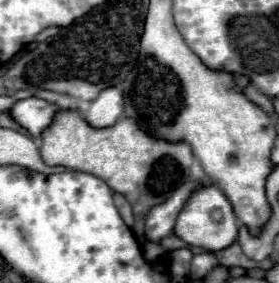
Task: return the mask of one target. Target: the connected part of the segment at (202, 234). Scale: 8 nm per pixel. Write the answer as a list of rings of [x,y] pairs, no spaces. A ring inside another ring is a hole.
[[[217,185],[197,187],[191,193],[191,199],[187,199],[187,203],[185,203],[185,207],[179,213],[177,223],[175,223],[175,235],[177,237],[187,241],[189,245],[203,247],[211,253],[229,247],[237,239],[237,229],[239,227],[237,227],[237,217],[233,213],[233,207]]]

